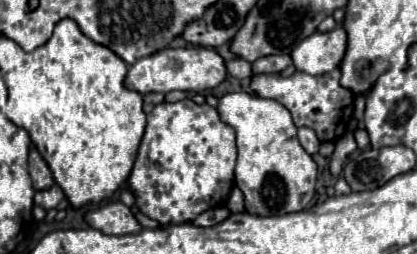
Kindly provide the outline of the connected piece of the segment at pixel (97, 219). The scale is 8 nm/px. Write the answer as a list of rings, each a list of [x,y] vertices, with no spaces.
[[[120,201],[108,203],[96,211],[90,211],[86,215],[86,221],[94,229],[98,229],[106,235],[126,235],[126,233],[140,233],[142,231],[142,225],[138,223],[138,219],[130,211],[130,207],[126,207]]]

